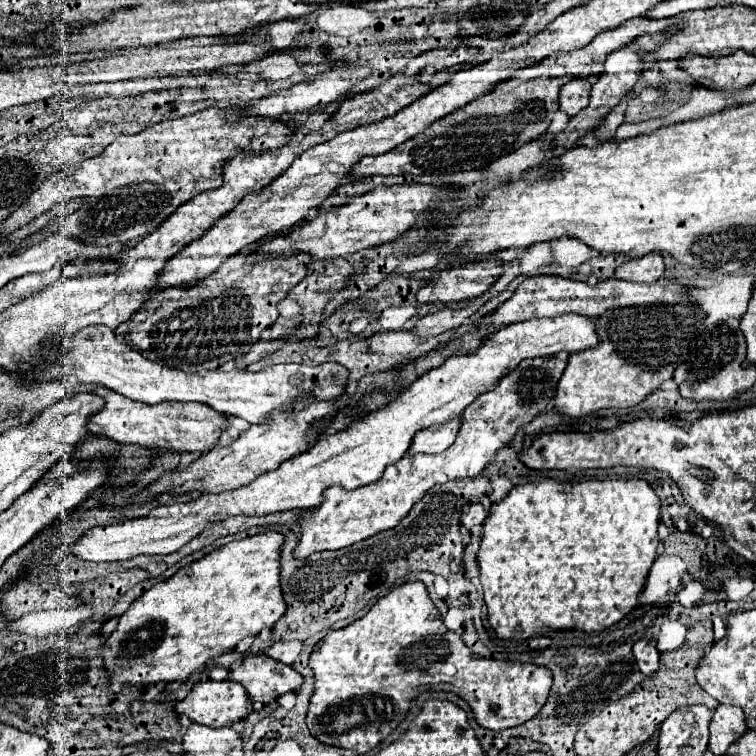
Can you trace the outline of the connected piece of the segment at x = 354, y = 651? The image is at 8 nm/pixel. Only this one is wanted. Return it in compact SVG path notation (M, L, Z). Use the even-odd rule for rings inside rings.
M406 582L394 588L384 598L380 598L364 618L348 624L346 628L326 634L310 654L310 668L316 678L316 690L310 698L306 716L310 734L322 744L350 748L358 754L366 754L368 750L376 748L390 732L394 732L398 722L406 716L410 700L416 698L420 692L454 692L470 704L480 726L502 732L534 718L546 704L552 686L552 674L546 666L490 660L472 654L462 636L450 632L442 624L440 612L432 604L422 582Z

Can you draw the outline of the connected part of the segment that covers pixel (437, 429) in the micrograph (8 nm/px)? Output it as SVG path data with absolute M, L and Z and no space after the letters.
M456 416L456 418L452 418L452 420L444 422L444 424L434 424L434 428L420 430L416 434L416 440L412 442L412 448L408 450L408 454L444 452L456 440L460 424L462 424L462 420L460 420L460 416Z

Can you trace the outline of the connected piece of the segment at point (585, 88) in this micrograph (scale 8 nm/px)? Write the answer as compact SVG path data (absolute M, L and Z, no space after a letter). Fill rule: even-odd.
M584 78L564 84L560 90L560 110L566 112L568 116L576 116L580 110L588 106L590 90L592 90L592 84Z

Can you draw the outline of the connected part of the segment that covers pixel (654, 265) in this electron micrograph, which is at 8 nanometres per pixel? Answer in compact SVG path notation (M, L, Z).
M650 252L642 258L628 260L616 268L616 278L640 284L654 284L664 274L664 260L660 252Z

